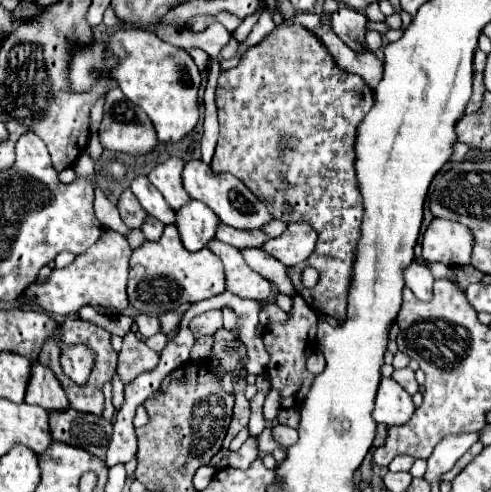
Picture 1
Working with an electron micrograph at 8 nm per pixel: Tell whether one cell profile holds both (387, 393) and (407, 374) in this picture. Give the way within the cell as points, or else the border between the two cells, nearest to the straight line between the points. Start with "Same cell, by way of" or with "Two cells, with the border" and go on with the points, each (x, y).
Two cells, with the border (392, 376), (392, 379), (394, 379), (394, 381), (397, 381), (412, 396)

